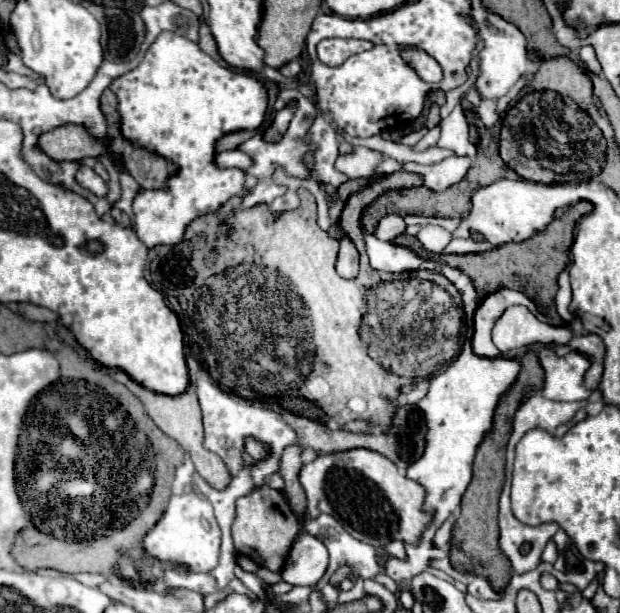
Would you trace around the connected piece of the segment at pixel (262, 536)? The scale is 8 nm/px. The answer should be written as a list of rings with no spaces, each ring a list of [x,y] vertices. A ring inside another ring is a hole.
[[[260,486],[254,492],[240,498],[240,508],[236,508],[236,520],[232,526],[232,538],[238,554],[246,554],[256,560],[260,566],[270,570],[280,570],[284,560],[300,532],[298,516],[290,510],[284,492],[272,490],[268,486]],[[280,504],[286,504],[286,514],[280,510]]]

